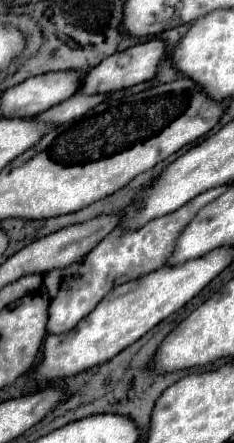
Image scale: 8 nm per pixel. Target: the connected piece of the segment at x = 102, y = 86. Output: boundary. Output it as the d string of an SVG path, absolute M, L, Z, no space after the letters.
M150 39L146 43L128 47L126 51L114 53L110 57L106 57L98 67L94 67L92 71L88 71L88 75L84 79L82 93L86 93L86 95L108 93L108 91L118 91L118 89L126 89L126 87L132 87L136 83L148 81L148 79L152 79L156 75L158 65L162 63L164 55L166 55L166 43L164 43L164 39Z

